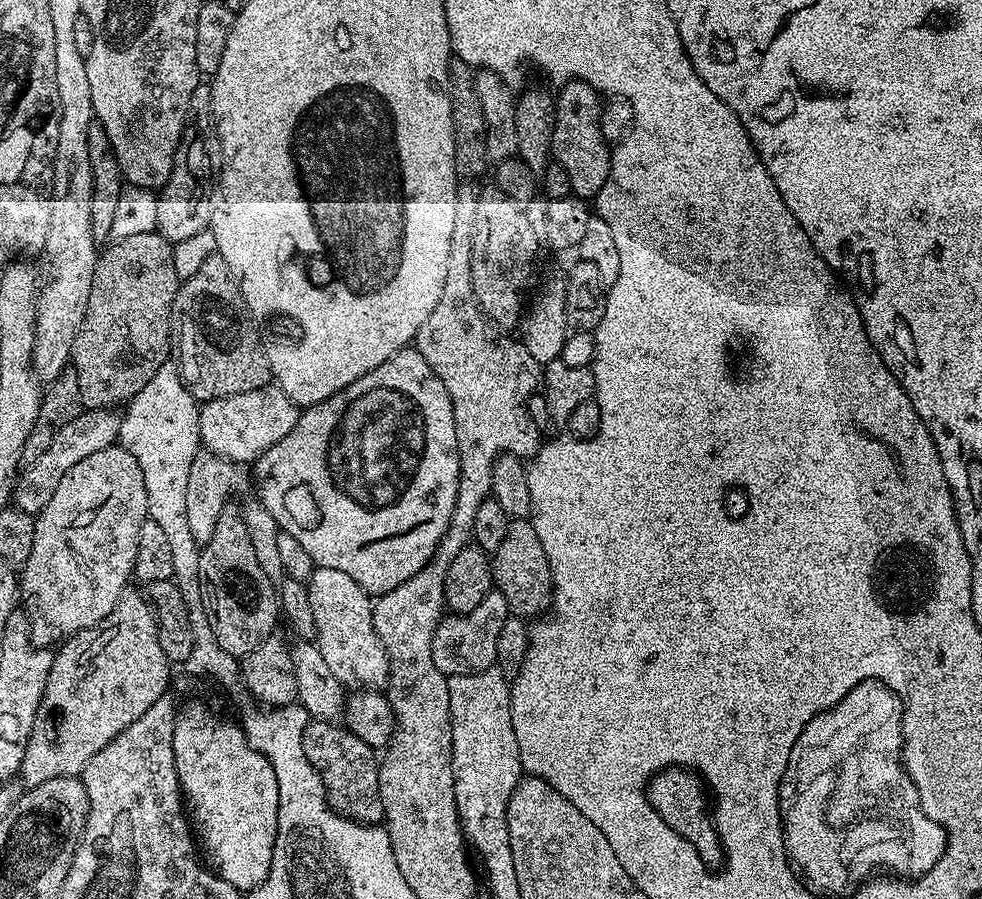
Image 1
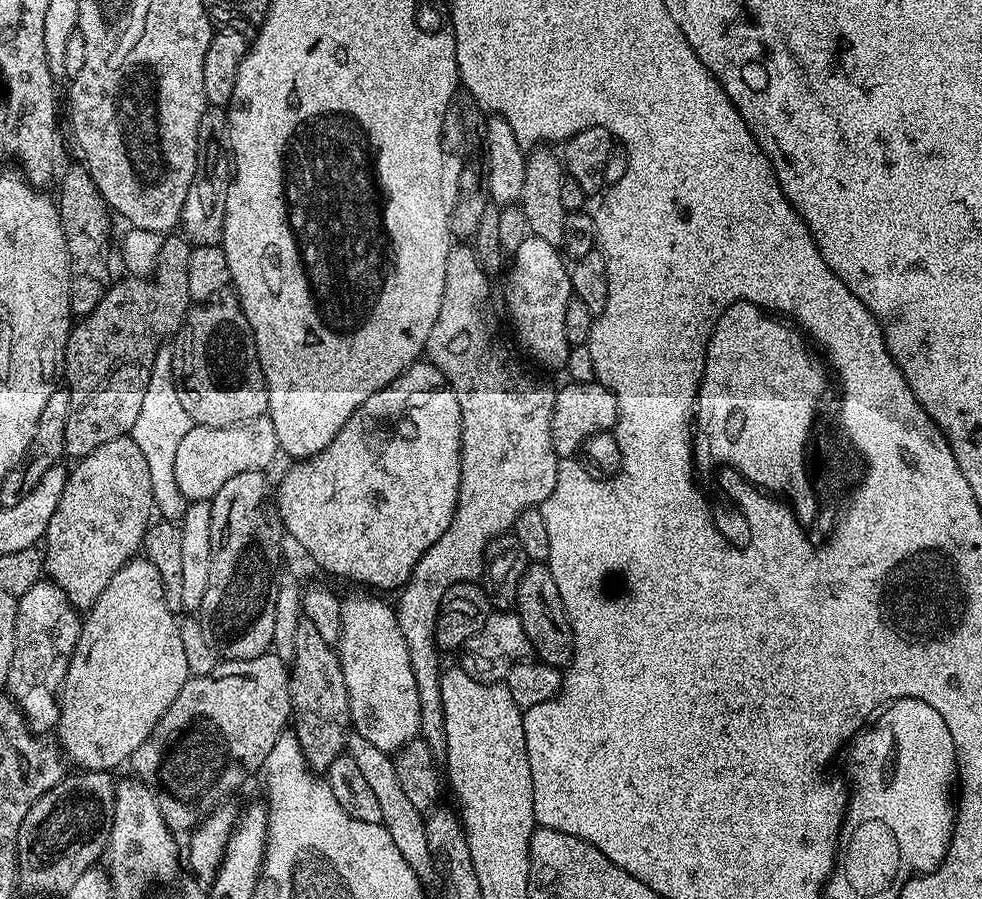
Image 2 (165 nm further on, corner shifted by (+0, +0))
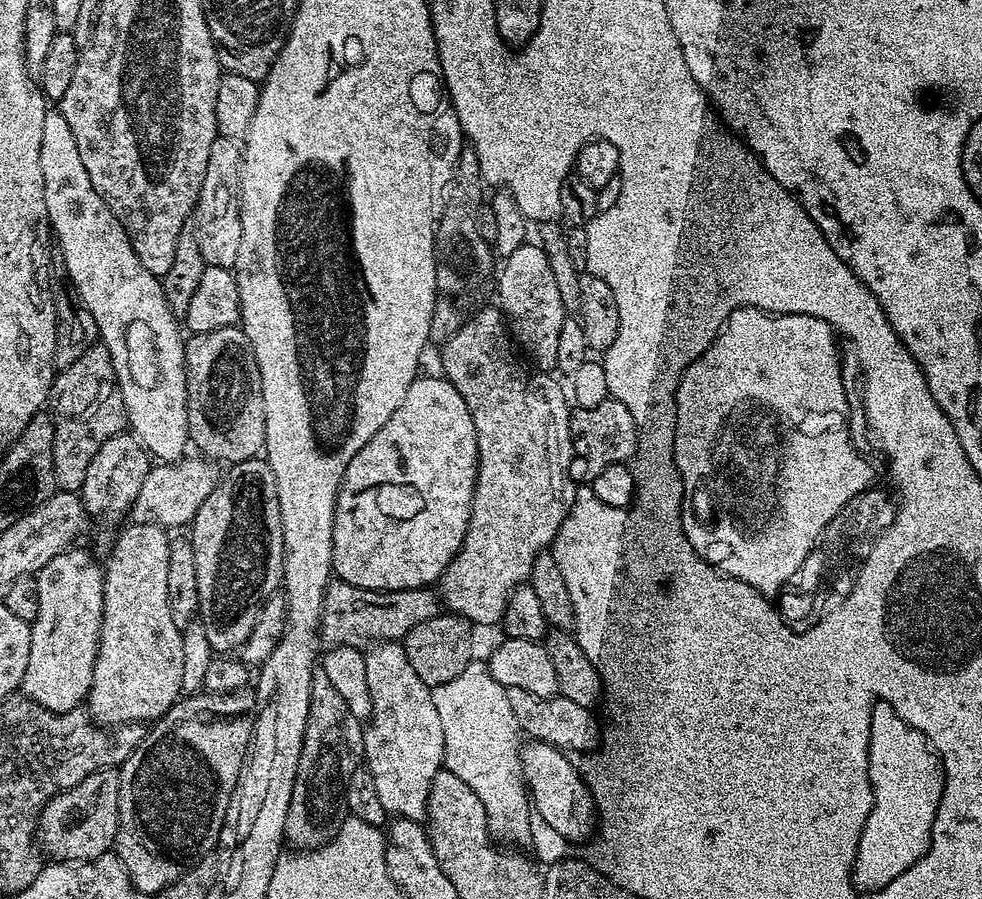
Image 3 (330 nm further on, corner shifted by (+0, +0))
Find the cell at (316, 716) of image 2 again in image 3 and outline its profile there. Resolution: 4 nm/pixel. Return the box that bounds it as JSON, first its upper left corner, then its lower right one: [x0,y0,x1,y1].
[284,670,364,850]

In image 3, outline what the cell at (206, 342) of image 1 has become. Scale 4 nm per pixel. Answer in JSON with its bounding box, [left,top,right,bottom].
[184,326,266,465]

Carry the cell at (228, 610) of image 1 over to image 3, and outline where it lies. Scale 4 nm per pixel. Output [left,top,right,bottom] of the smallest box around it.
[190,458,284,654]

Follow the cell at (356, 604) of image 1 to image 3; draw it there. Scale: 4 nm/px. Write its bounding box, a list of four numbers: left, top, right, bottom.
[363,642,444,821]

